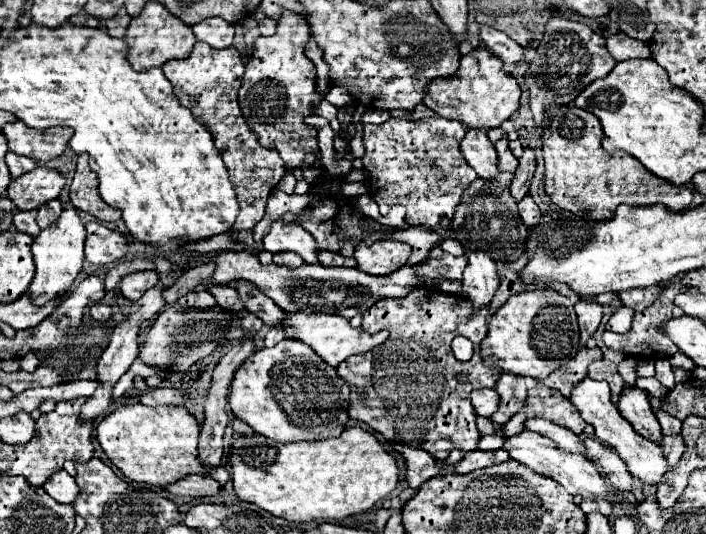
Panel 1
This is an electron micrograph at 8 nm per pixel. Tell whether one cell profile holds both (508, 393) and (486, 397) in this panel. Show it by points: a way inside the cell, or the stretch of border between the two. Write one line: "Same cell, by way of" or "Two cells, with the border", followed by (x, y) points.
Two cells, with the border (490, 418), (499, 407), (499, 393), (494, 389), (494, 387)

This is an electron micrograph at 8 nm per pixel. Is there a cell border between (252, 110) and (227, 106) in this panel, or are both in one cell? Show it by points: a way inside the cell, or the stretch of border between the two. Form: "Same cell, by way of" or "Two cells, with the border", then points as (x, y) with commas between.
Two cells, with the border (245, 69), (242, 84), (238, 91), (239, 106), (247, 126), (252, 130), (252, 133), (255, 133), (259, 144), (268, 147)

